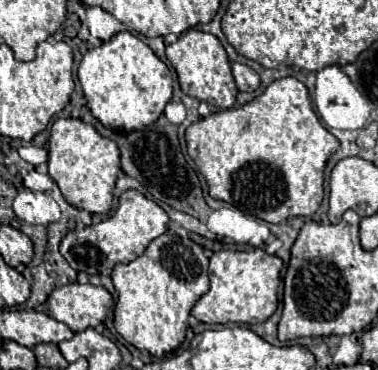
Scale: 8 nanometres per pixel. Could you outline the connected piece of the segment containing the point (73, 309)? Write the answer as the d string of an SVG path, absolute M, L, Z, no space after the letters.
M69 283L63 287L57 287L51 291L47 299L49 315L61 323L65 323L71 331L85 331L87 327L97 327L105 321L109 309L113 309L113 297L105 287L97 285L81 285L81 283Z

